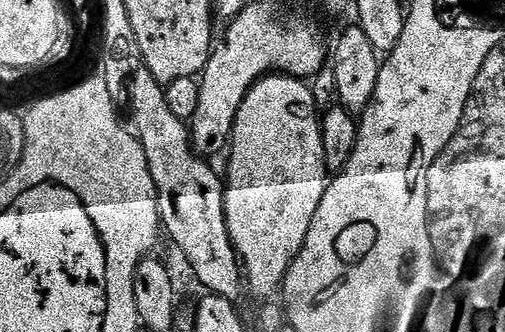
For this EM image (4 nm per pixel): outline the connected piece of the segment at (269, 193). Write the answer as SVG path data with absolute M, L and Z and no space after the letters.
M272 75L264 77L245 95L241 107L235 116L235 124L229 130L229 154L231 158L227 161L227 175L225 173L225 191L224 191L224 215L227 216L228 233L231 241L238 253L242 272L245 274L246 284L259 297L271 299L271 297L280 292L283 288L283 280L301 247L305 243L305 235L309 235L309 227L313 223L313 215L317 215L317 207L325 195L329 184L329 174L327 164L325 163L325 147L323 146L323 136L319 130L321 124L320 114L315 114L315 97L311 94L311 89L306 80L297 77L288 77L286 75Z

